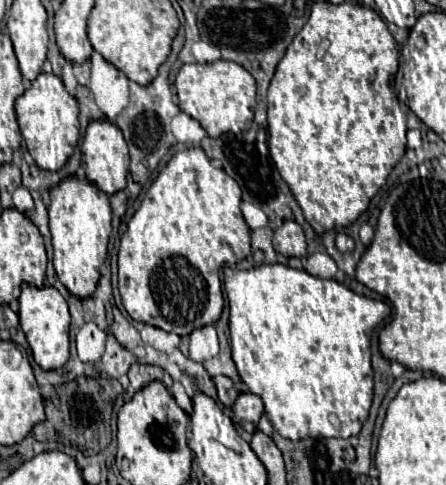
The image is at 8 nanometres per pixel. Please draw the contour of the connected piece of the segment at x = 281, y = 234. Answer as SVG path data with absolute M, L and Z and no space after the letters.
M285 221L279 229L275 229L273 247L277 253L285 257L305 257L307 255L307 243L303 229L295 221Z

